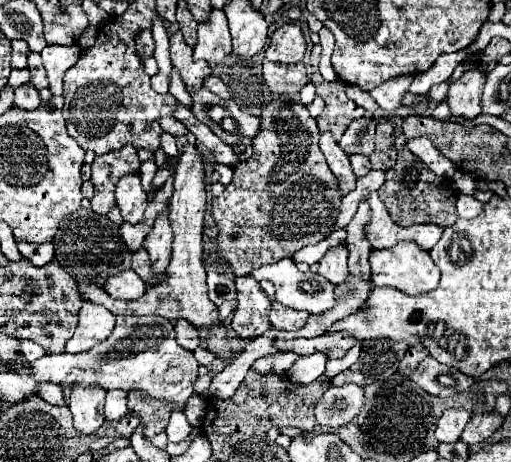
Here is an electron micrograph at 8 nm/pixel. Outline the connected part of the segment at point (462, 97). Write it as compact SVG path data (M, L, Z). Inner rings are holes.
M474 67L472 71L464 73L460 79L450 83L450 91L448 91L450 109L466 119L474 119L476 115L480 115L482 111L480 97L482 97L484 81L486 81L486 73Z

